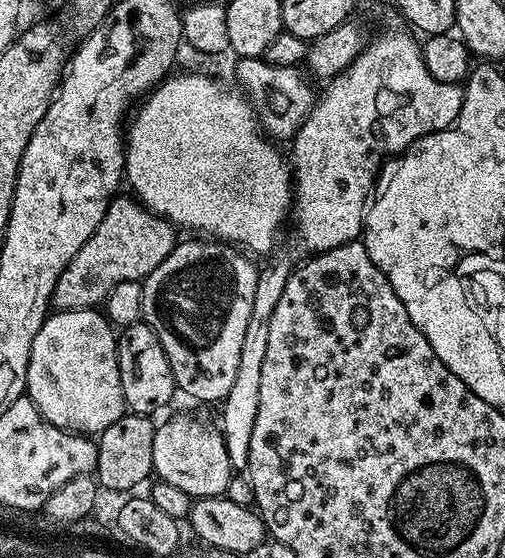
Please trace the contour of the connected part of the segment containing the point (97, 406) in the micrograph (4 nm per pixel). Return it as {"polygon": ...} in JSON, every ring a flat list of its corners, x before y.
{"polygon":[[84,307,74,311,54,310,43,321,39,333,35,333,24,390,28,399,39,409,39,413,47,421,51,421,51,425,86,437,100,436,101,432,107,429,107,425,115,425,119,417,127,414,123,381,119,381,119,357,114,324,97,309]]}

